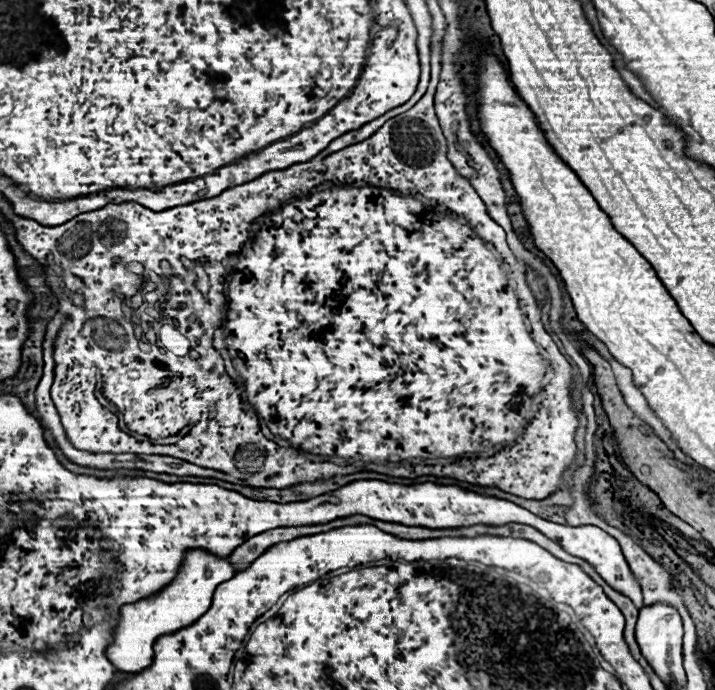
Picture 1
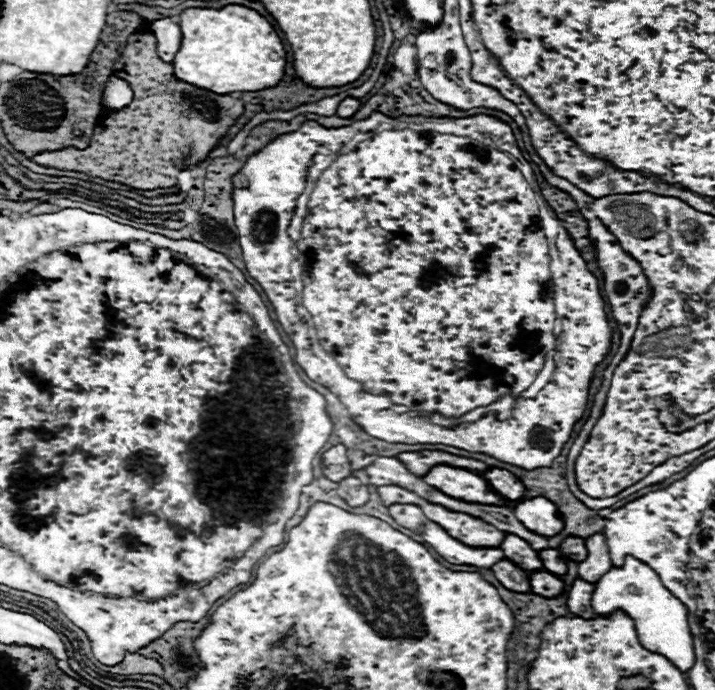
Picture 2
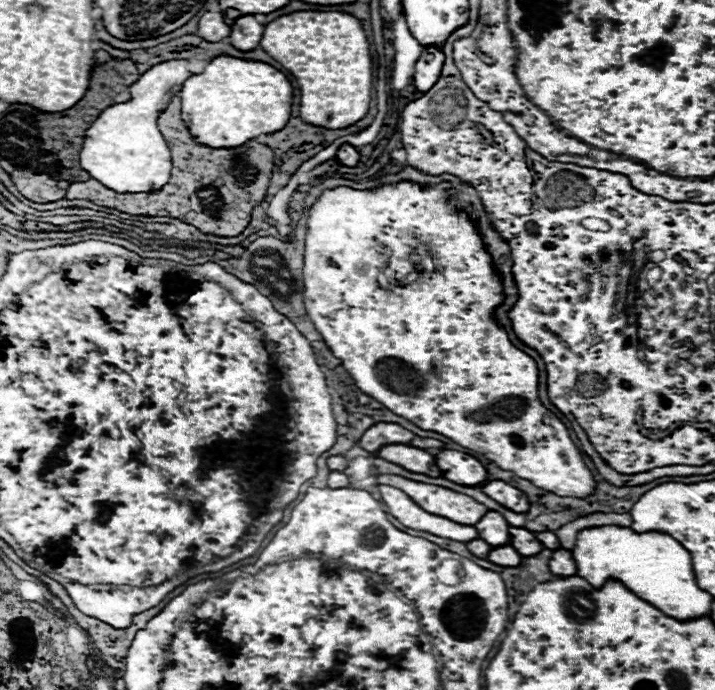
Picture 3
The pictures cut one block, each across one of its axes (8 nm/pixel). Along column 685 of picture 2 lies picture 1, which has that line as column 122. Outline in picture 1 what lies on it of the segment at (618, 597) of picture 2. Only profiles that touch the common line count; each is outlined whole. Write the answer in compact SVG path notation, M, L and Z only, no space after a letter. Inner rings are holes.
M188 550L184 558L186 560L180 564L176 578L170 584L166 584L158 594L132 604L124 604L120 608L118 626L114 630L112 642L106 648L106 658L112 662L116 670L138 672L148 668L154 656L154 650L152 650L154 640L162 634L176 632L196 622L210 608L212 594L218 588L218 584L234 576L234 564L230 562L230 556L218 558L206 550Z

